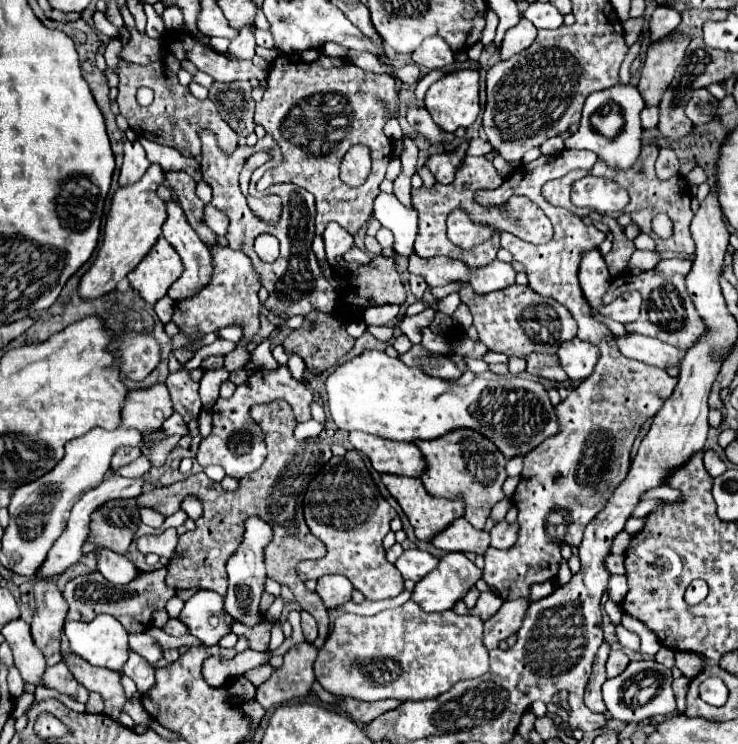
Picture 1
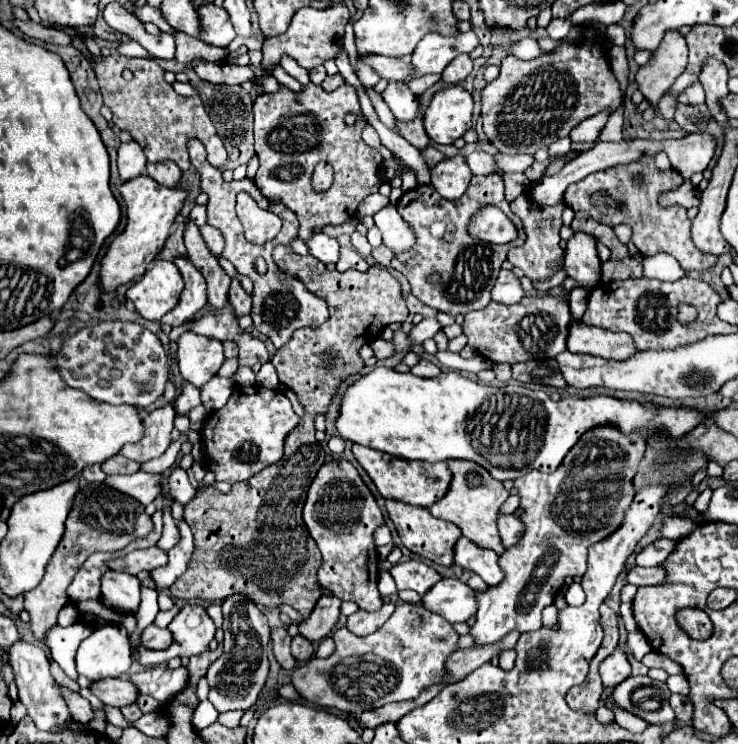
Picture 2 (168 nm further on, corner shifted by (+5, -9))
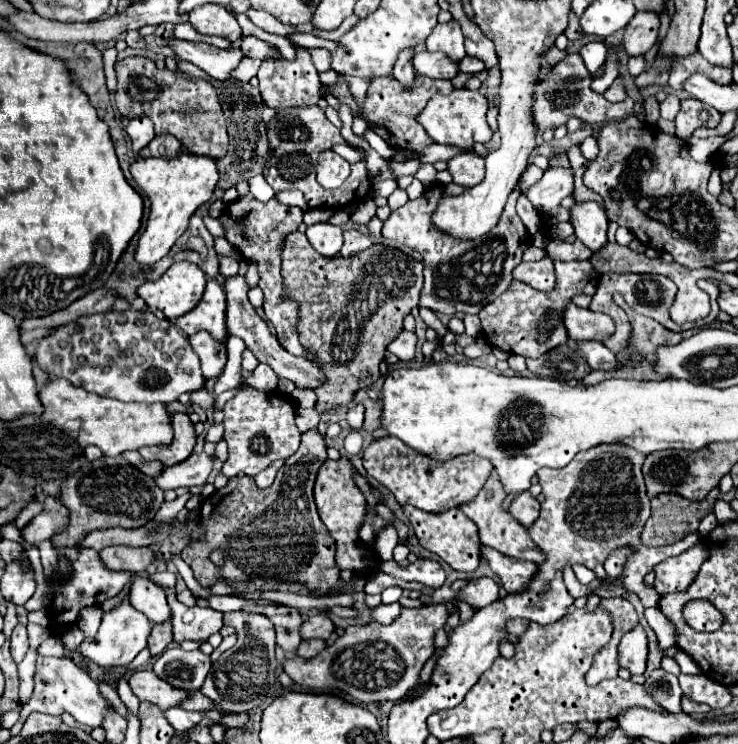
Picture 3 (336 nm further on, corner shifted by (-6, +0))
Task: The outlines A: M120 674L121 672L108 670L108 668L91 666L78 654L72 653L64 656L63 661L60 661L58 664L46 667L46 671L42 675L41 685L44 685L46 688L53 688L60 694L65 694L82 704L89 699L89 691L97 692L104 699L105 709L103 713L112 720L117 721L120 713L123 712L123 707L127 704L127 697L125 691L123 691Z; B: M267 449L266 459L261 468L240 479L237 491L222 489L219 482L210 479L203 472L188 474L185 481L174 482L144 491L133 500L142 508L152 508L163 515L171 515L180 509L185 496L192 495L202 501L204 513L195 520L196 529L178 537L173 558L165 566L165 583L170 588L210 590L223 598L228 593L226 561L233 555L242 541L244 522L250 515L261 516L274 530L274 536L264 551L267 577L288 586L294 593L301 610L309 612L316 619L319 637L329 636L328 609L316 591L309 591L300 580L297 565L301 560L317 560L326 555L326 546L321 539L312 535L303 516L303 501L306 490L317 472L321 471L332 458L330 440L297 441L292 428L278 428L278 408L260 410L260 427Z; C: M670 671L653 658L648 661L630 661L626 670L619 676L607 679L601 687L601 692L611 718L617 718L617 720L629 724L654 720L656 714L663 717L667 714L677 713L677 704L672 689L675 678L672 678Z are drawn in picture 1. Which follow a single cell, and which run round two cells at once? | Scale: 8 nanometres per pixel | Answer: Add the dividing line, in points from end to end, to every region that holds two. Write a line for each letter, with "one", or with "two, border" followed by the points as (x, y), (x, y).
A: two, border (63, 661), (70, 673), (88, 691)
B: one
C: one

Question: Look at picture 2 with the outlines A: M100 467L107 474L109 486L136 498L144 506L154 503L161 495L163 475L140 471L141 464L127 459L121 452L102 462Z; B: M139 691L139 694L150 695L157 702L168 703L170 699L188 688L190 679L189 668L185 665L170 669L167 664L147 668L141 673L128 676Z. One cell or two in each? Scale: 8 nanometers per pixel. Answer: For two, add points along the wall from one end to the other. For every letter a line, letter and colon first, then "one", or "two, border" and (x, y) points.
A: two, border (139, 471), (123, 474), (107, 476)
B: one

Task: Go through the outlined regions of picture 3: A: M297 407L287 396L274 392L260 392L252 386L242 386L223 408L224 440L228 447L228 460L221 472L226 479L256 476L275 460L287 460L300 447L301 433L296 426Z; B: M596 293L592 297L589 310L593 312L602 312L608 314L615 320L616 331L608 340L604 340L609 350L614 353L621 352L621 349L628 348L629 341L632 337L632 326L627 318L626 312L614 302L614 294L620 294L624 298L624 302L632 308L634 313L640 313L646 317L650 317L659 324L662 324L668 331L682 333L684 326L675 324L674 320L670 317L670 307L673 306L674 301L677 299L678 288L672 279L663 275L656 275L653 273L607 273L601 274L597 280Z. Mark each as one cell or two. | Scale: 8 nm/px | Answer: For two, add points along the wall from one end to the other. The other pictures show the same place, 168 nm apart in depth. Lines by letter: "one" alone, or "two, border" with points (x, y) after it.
A: one
B: one

